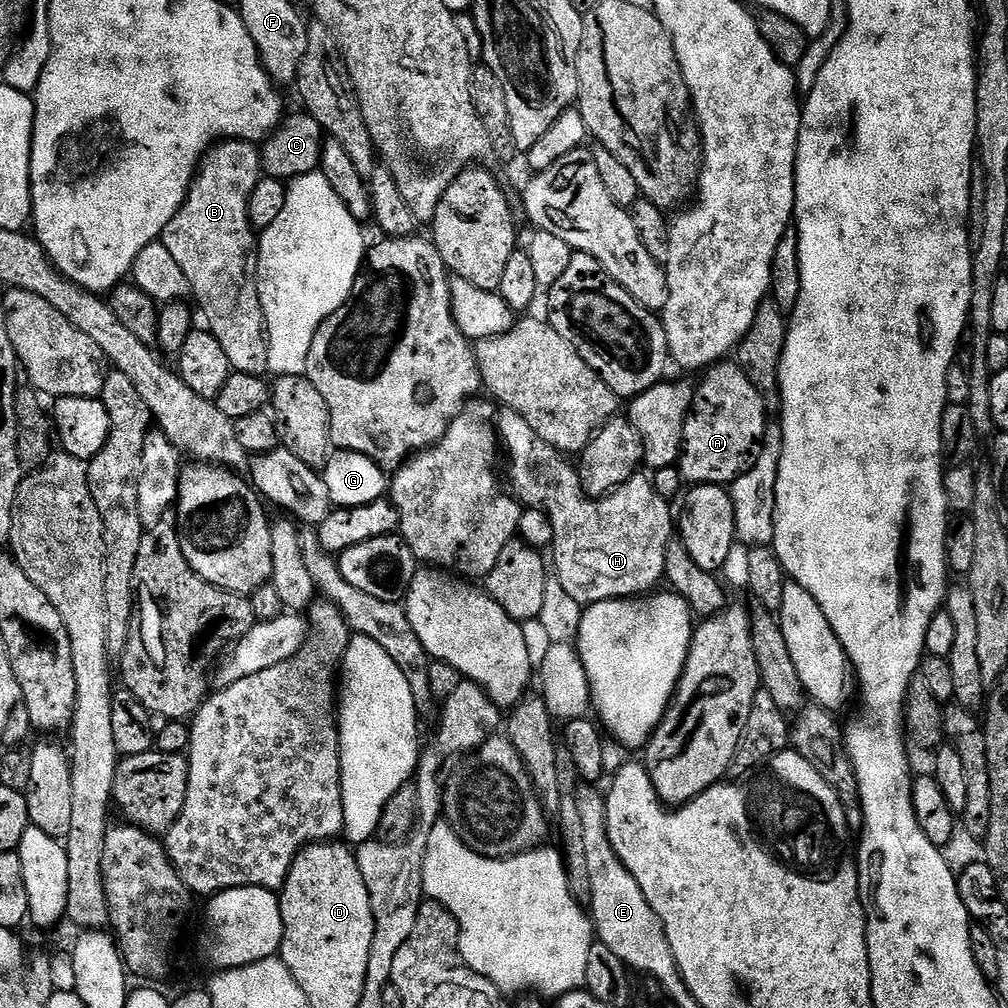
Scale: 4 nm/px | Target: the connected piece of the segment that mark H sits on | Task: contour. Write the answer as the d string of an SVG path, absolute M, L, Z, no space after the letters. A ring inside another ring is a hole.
M507 410L501 411L495 417L494 428L498 433L499 443L502 445L504 443L504 448L508 451L508 480L512 483L512 488L510 487L510 492L513 497L524 508L539 508L541 512L548 515L548 521L552 527L552 546L551 550L553 552L553 562L554 562L554 577L562 584L564 590L567 594L570 594L571 598L577 600L583 606L589 604L597 604L603 600L622 600L625 598L635 598L641 594L648 594L657 587L656 583L661 583L664 580L664 567L666 566L666 546L668 543L674 539L674 508L672 512L673 505L669 501L662 498L662 494L658 494L654 490L651 479L644 474L637 474L629 478L628 481L622 485L621 488L615 488L614 491L608 493L606 496L602 496L596 499L593 497L584 495L584 487L580 484L580 474L579 471L574 467L567 455L561 454L556 451L554 446L550 446L546 442L542 442L542 438L538 438L538 434L534 434L534 430L530 430L530 426L526 421L521 418L517 412L509 412Z

